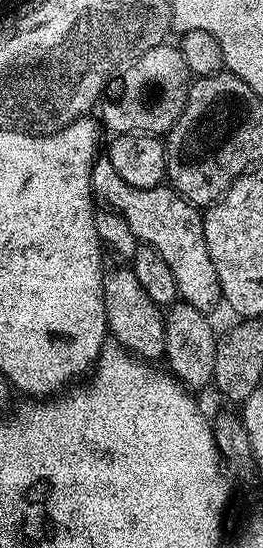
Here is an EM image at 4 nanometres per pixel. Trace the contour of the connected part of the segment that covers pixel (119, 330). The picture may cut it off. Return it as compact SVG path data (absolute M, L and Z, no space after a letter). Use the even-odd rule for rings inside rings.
M119 265L116 271L108 270L103 277L103 300L105 301L105 317L110 338L124 351L135 356L140 361L162 360L165 349L165 325L163 324L164 312L153 301L149 301L149 293L141 289L141 283L126 266Z

